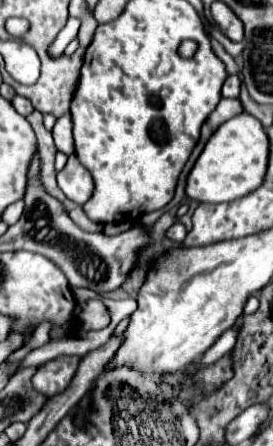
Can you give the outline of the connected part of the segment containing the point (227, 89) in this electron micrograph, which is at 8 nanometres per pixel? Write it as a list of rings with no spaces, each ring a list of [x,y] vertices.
[[[230,75],[222,85],[222,97],[238,97],[240,95],[240,79],[238,75]]]

